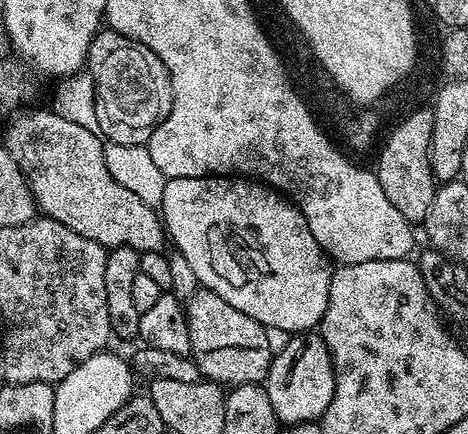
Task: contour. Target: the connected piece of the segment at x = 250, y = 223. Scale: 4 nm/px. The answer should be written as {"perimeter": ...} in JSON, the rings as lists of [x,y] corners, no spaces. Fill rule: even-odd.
{"perimeter":[[[201,176],[200,178],[172,178],[166,181],[164,186],[164,198],[160,205],[160,219],[166,229],[166,235],[172,241],[173,247],[192,265],[192,270],[196,274],[199,285],[207,292],[220,294],[224,302],[236,306],[240,314],[248,314],[256,322],[260,322],[263,328],[275,328],[284,330],[291,334],[306,334],[317,329],[322,323],[322,315],[328,306],[328,286],[330,285],[330,273],[332,271],[332,261],[326,255],[326,251],[318,245],[316,238],[312,238],[312,230],[308,230],[308,222],[304,222],[304,214],[295,204],[280,192],[253,179],[239,178],[236,176]]]}

